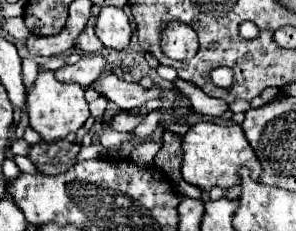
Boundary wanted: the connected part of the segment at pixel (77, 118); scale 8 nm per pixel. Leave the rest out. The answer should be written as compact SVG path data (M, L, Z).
M52 71L40 73L32 91L28 93L28 115L30 115L30 127L46 143L56 143L56 141L68 137L70 133L76 133L90 119L88 103L84 99L84 89L74 83L72 85L58 83Z

